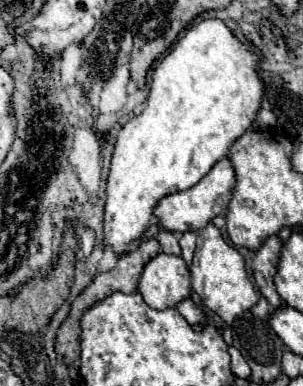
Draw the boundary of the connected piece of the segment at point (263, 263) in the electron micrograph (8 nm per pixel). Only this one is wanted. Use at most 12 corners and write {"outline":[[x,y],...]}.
{"outline":[[270,236],[252,256],[254,280],[272,308],[284,306],[274,274],[282,240]]}

